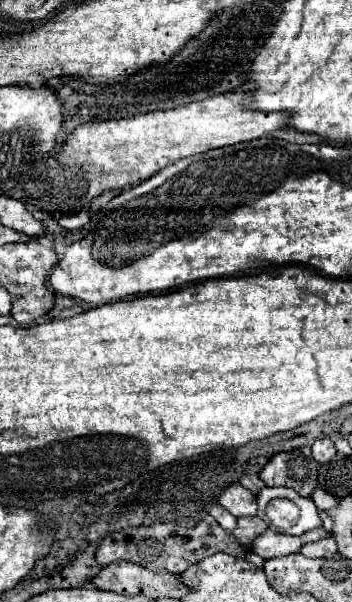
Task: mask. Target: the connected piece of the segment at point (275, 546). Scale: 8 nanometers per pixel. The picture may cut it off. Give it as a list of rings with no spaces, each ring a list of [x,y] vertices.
[[[316,528],[316,530],[310,530],[302,536],[290,536],[290,534],[278,534],[274,530],[266,530],[264,534],[256,536],[254,544],[252,544],[252,552],[258,554],[260,558],[268,560],[268,558],[276,558],[276,556],[288,556],[288,554],[294,554],[300,550],[302,544],[306,542],[314,542],[314,540],[320,540],[328,536],[328,532],[324,528]]]

